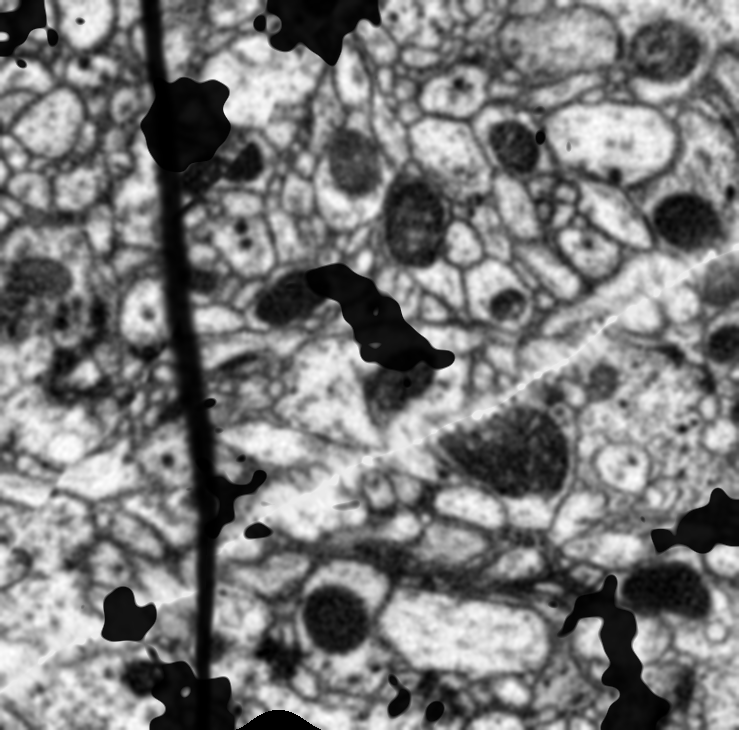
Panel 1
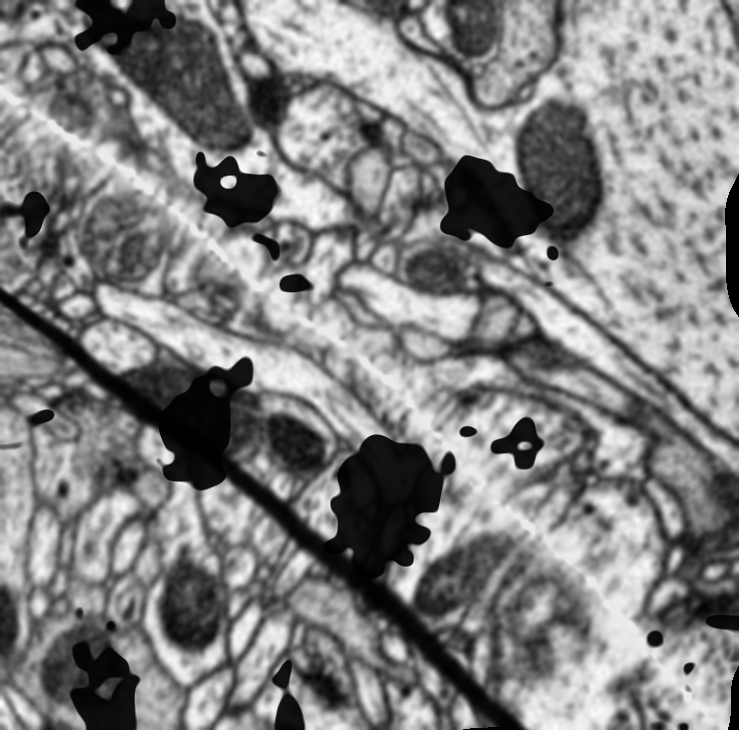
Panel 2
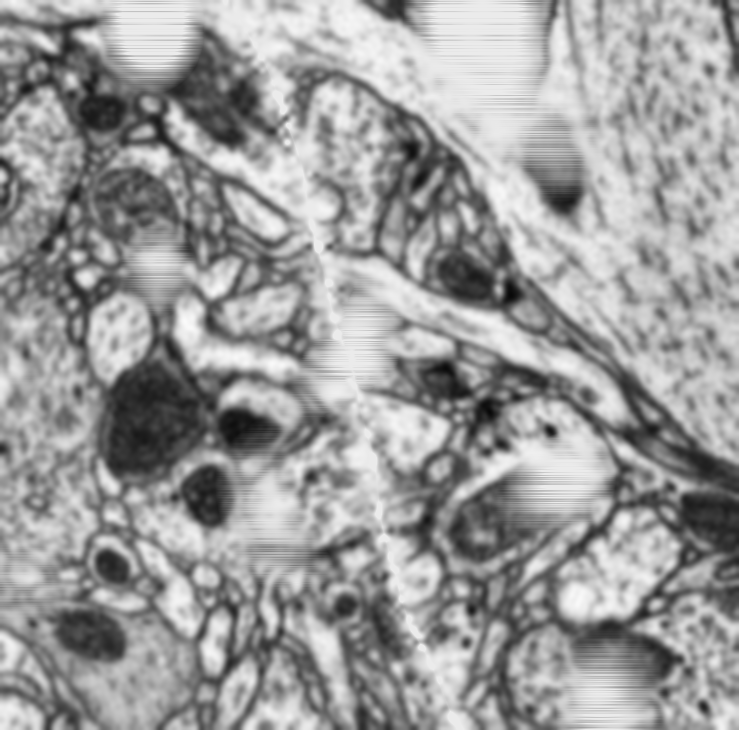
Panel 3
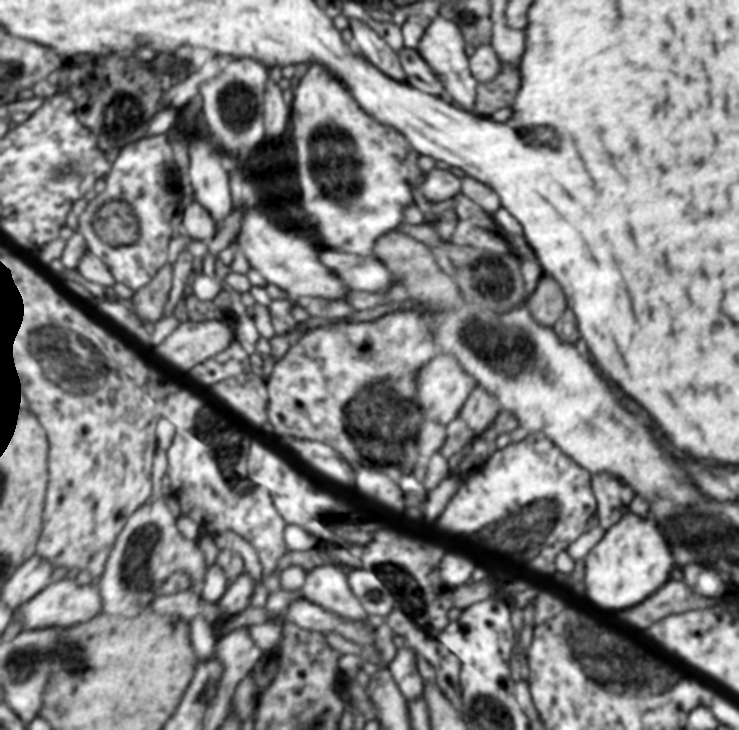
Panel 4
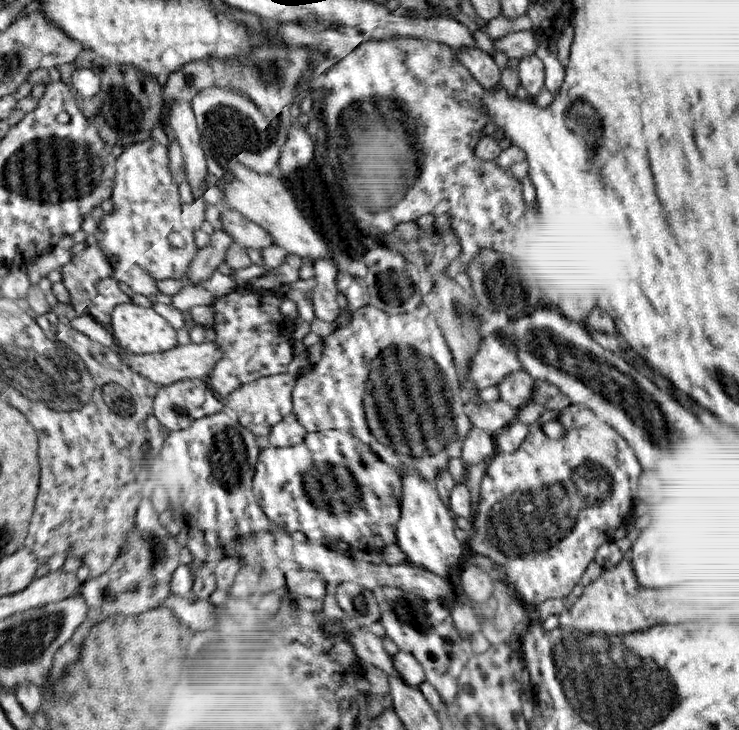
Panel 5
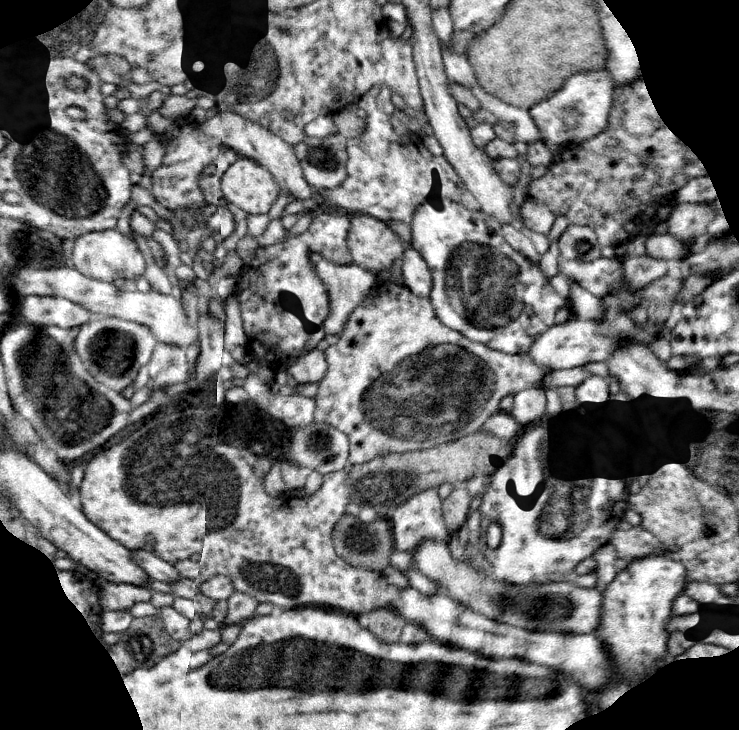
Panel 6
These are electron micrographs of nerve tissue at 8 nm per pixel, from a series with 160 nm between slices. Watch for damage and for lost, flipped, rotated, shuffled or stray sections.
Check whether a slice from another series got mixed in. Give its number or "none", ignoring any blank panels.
1

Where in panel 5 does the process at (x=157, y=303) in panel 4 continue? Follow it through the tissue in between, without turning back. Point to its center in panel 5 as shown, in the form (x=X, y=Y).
(x=208, y=260)

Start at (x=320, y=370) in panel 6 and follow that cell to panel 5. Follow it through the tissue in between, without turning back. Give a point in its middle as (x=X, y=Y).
(x=326, y=269)

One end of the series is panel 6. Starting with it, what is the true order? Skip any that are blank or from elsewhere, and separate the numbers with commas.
6, 5, 4, 3, 2

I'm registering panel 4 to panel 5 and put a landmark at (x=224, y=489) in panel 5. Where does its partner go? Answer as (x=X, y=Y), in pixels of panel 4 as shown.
(x=233, y=484)

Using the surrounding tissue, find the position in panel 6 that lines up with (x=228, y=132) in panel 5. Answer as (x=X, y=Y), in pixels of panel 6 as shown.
(x=105, y=354)

